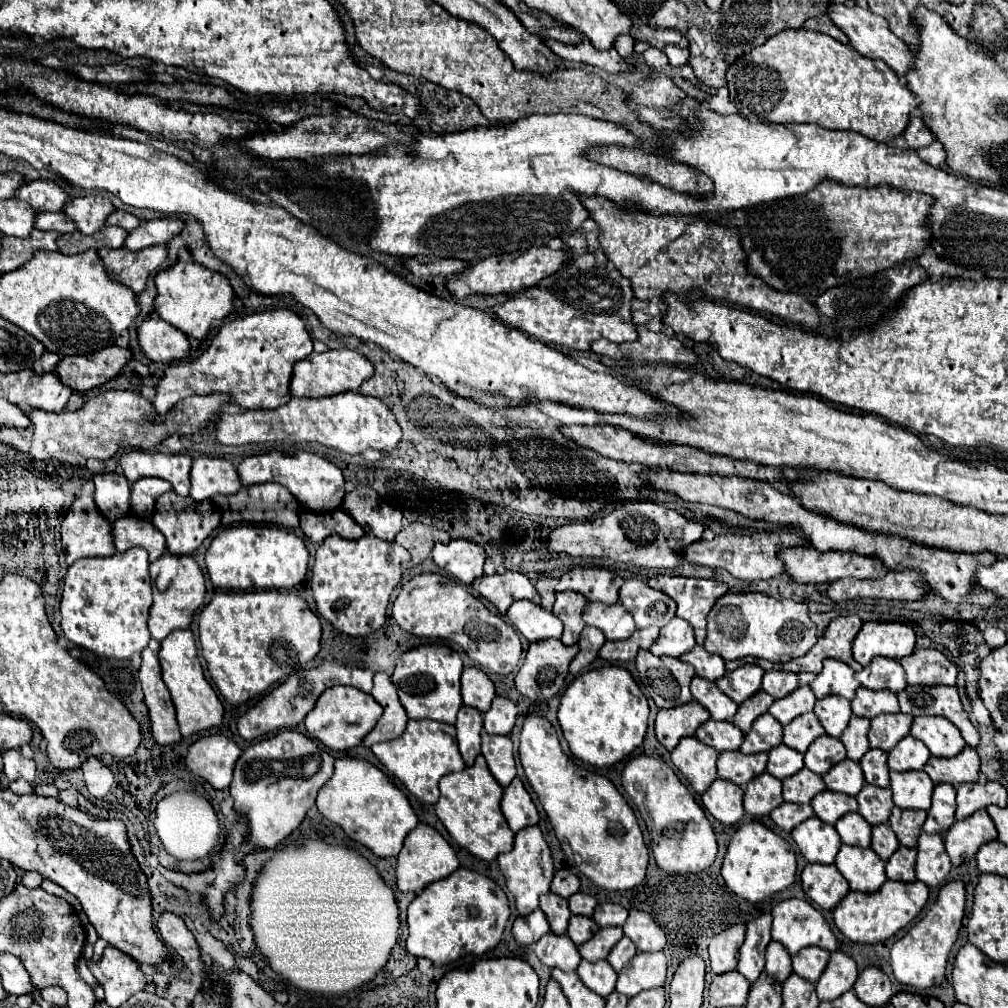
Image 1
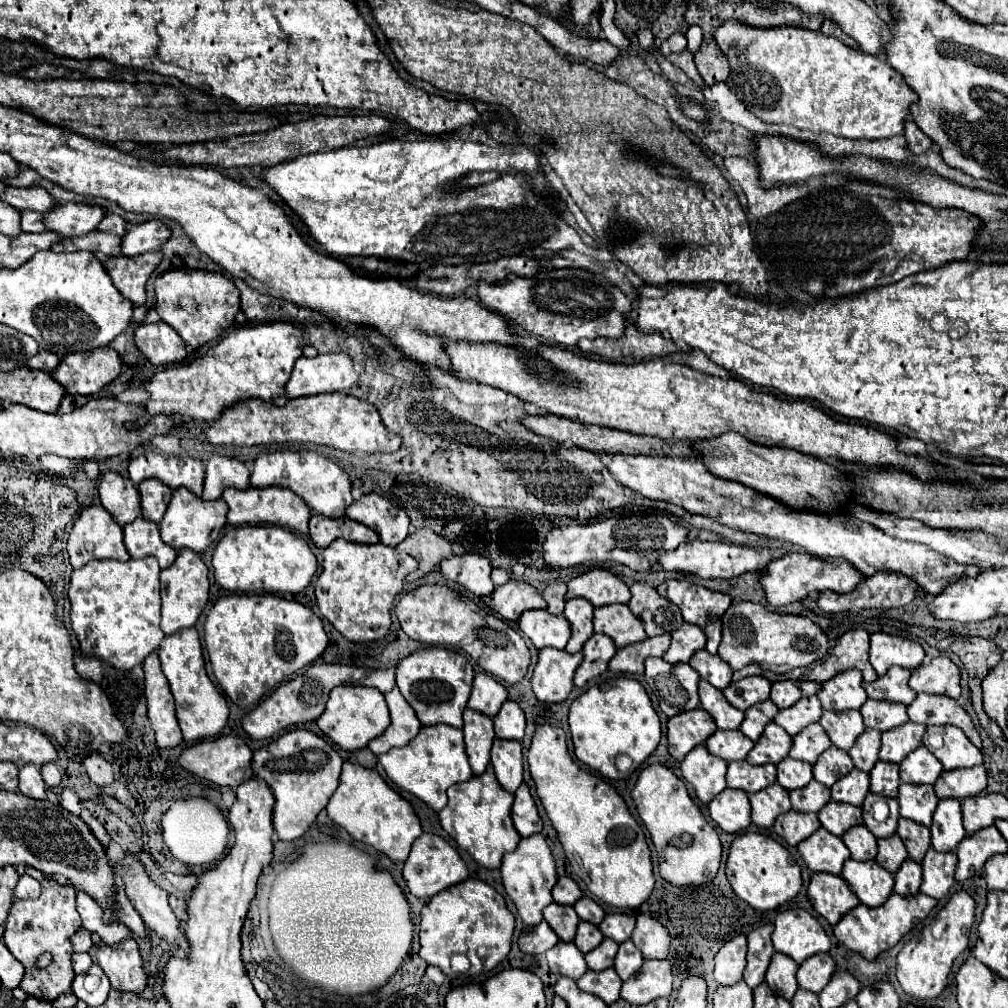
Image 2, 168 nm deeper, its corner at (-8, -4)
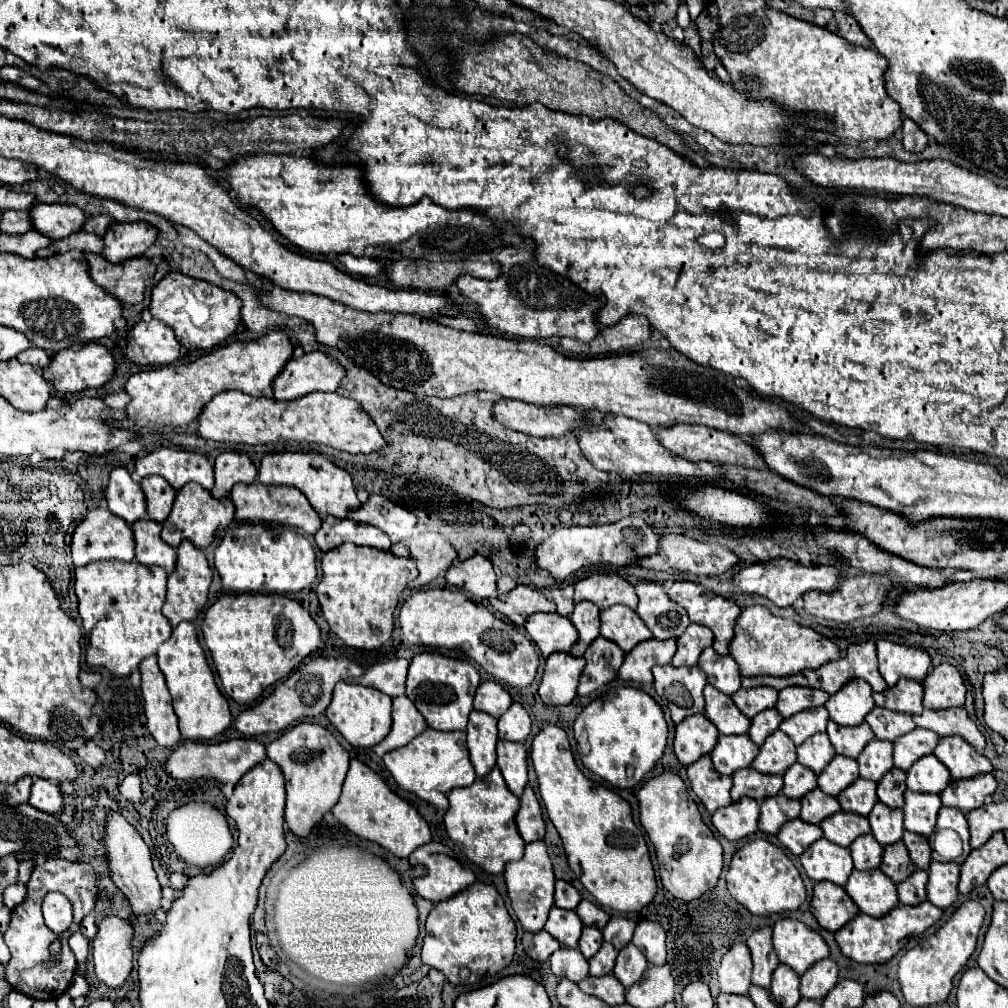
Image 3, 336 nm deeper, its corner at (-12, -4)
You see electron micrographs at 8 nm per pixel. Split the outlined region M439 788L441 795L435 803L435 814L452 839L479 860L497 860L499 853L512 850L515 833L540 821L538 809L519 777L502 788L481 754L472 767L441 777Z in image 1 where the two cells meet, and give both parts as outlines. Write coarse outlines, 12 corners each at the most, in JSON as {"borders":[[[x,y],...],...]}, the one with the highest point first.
{"borders":[[[479,754],[441,777],[435,814],[487,862],[512,850],[504,788]],[[516,776],[501,812],[513,833],[538,824],[530,793]]]}

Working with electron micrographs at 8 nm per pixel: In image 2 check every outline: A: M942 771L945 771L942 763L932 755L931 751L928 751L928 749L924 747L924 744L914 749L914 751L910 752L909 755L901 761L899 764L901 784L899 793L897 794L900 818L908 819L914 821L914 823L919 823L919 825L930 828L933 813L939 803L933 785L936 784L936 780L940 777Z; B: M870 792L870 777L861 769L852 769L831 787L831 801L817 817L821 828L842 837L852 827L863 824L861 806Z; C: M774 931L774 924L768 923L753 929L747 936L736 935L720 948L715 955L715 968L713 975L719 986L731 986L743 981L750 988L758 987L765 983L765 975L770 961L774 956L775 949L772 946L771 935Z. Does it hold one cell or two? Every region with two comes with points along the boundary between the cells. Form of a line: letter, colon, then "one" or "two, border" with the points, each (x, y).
A: two, border (901, 782), (913, 784), (927, 783), (932, 785)
B: two, border (831, 801), (845, 802), (860, 807)
C: two, border (747, 936), (746, 966), (742, 975), (743, 979)

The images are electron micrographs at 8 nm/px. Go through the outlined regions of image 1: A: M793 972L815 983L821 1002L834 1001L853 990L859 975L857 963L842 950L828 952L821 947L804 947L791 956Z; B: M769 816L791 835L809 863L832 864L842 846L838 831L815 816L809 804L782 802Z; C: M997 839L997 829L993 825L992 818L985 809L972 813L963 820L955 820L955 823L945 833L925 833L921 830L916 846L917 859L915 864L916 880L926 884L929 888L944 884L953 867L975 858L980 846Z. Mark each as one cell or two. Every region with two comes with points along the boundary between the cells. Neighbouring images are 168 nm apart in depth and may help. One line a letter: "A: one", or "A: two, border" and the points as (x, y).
A: two, border (831, 952), (823, 968), (815, 983)
B: two, border (814, 816), (810, 816), (800, 822), (790, 831)
C: two, border (943, 834), (944, 848), (953, 865)

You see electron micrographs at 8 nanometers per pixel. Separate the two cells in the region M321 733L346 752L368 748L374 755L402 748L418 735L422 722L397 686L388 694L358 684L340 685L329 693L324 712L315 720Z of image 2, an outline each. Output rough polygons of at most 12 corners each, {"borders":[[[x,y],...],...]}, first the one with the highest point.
{"borders":[[[340,685],[315,720],[346,752],[390,726],[385,694]],[[397,686],[385,694],[390,726],[367,746],[377,756],[408,745],[422,727]]]}

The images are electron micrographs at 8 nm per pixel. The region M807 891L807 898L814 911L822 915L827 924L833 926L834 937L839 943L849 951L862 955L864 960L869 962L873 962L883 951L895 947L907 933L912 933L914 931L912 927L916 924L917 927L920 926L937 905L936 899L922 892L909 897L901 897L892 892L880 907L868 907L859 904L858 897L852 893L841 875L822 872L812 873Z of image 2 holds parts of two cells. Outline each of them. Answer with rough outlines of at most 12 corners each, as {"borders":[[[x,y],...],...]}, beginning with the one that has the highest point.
{"borders":[[[812,873],[807,898],[831,926],[859,904],[841,875]],[[922,892],[858,904],[833,925],[844,948],[873,962],[937,905]]]}

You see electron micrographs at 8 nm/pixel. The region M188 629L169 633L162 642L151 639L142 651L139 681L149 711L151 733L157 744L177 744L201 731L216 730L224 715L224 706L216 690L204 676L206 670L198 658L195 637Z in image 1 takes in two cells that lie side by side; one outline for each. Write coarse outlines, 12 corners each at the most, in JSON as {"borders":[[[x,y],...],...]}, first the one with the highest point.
{"borders":[[[190,628],[160,642],[162,679],[187,739],[225,712]],[[159,641],[139,655],[139,681],[153,740],[183,738],[172,696],[162,679]]]}

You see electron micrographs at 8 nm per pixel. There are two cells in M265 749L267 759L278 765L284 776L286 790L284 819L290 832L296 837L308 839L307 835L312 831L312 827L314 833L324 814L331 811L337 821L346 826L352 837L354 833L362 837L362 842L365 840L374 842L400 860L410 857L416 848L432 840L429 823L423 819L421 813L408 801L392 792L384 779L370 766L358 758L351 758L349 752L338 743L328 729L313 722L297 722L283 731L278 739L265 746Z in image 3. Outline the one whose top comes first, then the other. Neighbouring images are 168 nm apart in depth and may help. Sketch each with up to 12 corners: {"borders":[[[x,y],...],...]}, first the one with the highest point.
{"borders":[[[293,724],[265,746],[285,823],[308,839],[338,802],[351,755],[328,729]],[[358,758],[331,812],[400,860],[433,838],[421,813]]]}

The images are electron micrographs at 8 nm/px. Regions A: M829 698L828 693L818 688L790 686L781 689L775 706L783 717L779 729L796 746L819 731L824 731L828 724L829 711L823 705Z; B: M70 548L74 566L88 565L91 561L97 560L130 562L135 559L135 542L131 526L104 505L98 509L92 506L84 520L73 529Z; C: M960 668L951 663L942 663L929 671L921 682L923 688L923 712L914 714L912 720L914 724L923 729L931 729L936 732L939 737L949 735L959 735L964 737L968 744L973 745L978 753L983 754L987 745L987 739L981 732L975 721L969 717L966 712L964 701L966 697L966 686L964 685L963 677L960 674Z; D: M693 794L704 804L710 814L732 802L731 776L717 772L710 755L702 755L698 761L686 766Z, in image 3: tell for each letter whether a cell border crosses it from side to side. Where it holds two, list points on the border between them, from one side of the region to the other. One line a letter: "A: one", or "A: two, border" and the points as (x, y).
A: two, border (822, 706), (804, 708), (783, 718)
B: one
C: two, border (962, 707), (943, 708), (924, 708)
D: one

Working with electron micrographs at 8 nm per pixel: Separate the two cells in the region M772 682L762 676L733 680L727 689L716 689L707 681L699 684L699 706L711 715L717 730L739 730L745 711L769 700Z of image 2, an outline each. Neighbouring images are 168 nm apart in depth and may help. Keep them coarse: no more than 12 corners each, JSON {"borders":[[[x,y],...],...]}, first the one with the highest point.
{"borders":[[[762,676],[733,680],[723,695],[745,712],[769,700],[772,682]],[[704,680],[699,706],[717,730],[739,730],[745,712]]]}

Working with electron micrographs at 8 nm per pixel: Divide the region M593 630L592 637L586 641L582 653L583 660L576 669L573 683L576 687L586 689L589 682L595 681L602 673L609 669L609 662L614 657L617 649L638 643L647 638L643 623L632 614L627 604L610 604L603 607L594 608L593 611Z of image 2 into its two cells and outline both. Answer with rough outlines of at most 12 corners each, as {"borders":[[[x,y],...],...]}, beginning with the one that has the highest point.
{"borders":[[[627,604],[594,608],[594,633],[617,649],[647,638]],[[593,633],[574,685],[586,689],[609,669],[617,647],[608,635]]]}

